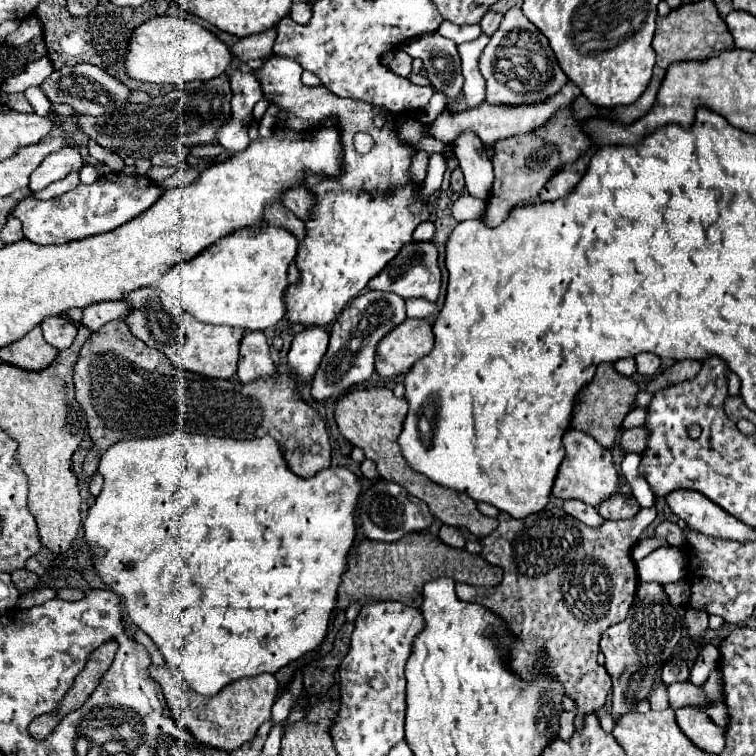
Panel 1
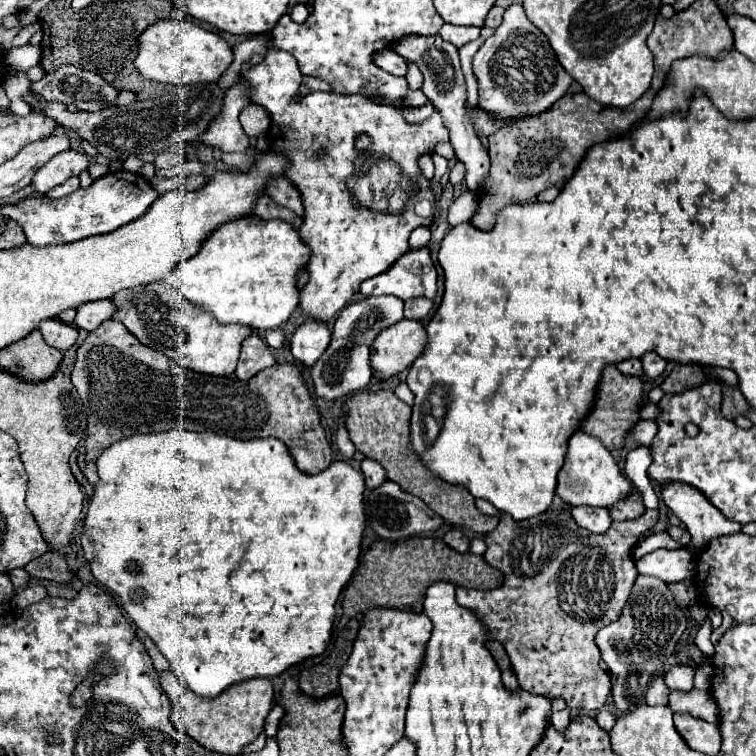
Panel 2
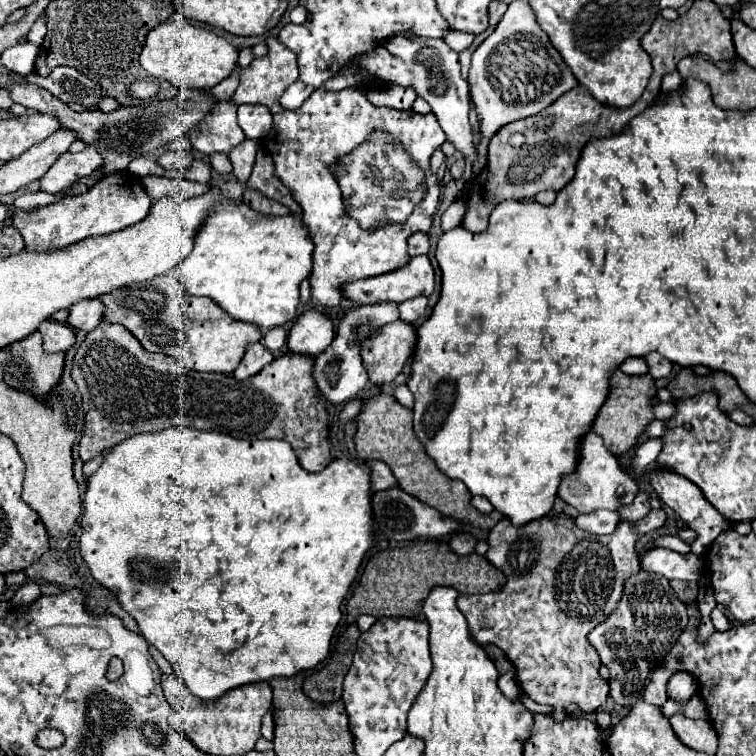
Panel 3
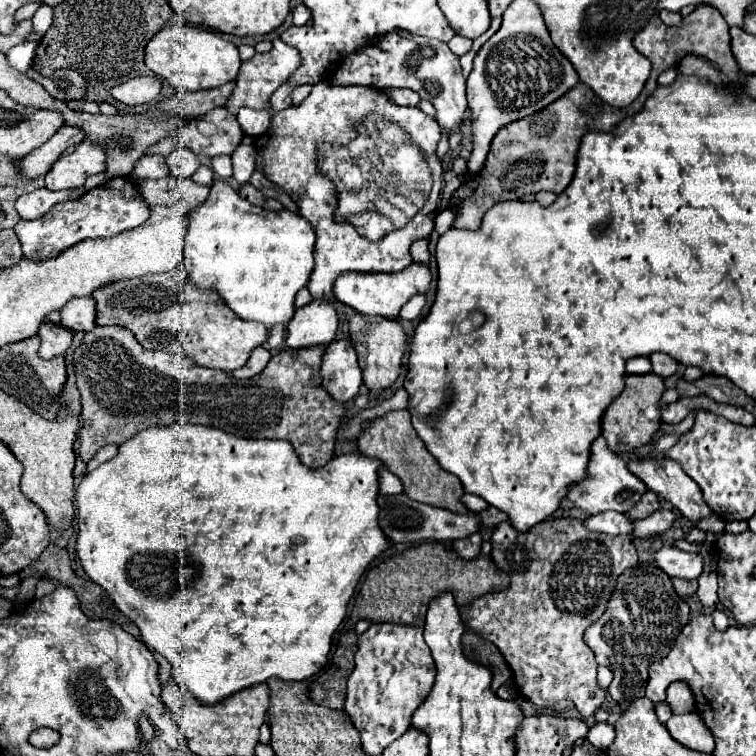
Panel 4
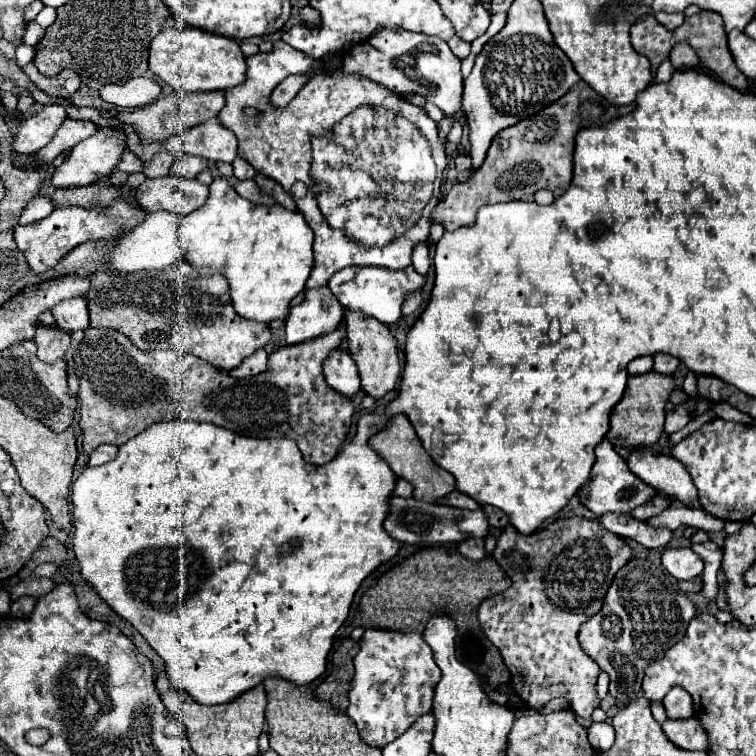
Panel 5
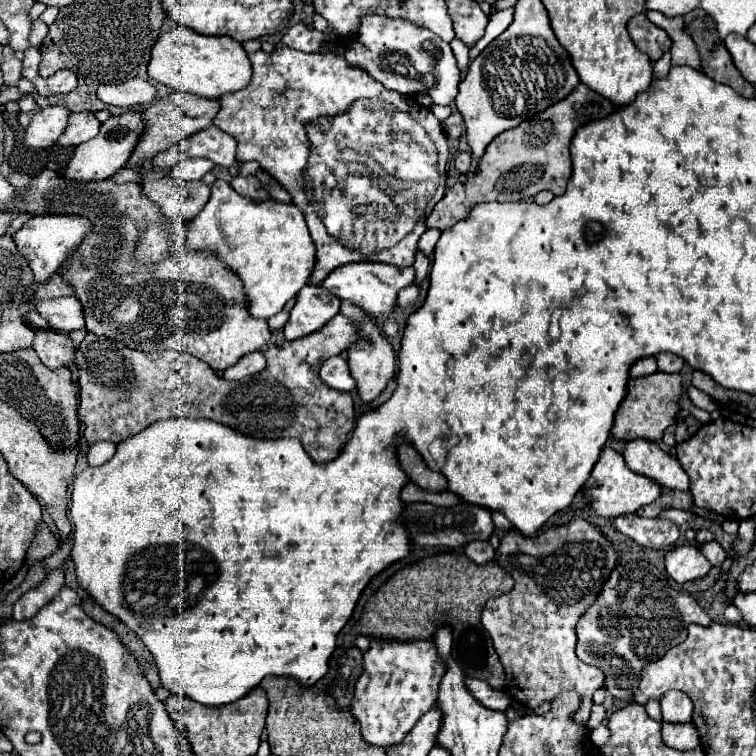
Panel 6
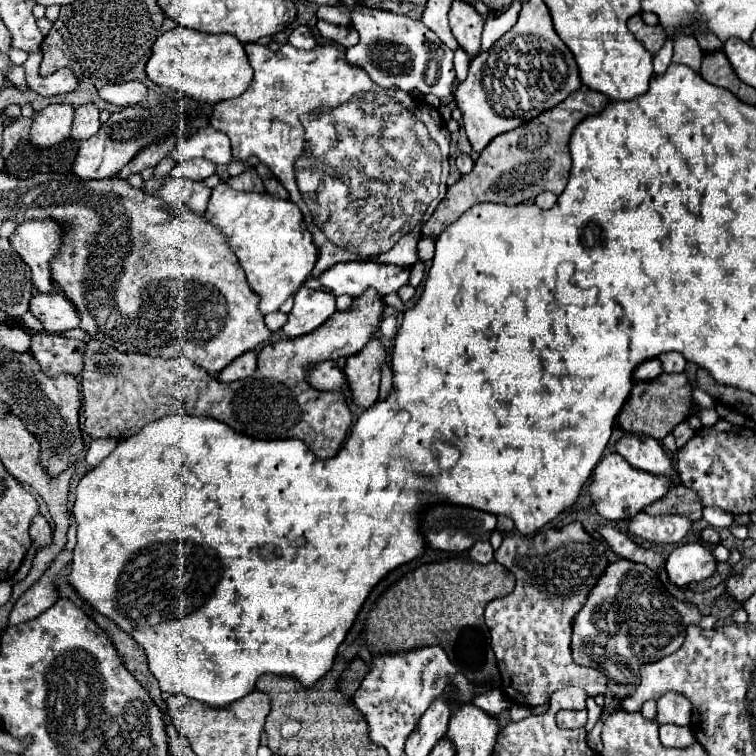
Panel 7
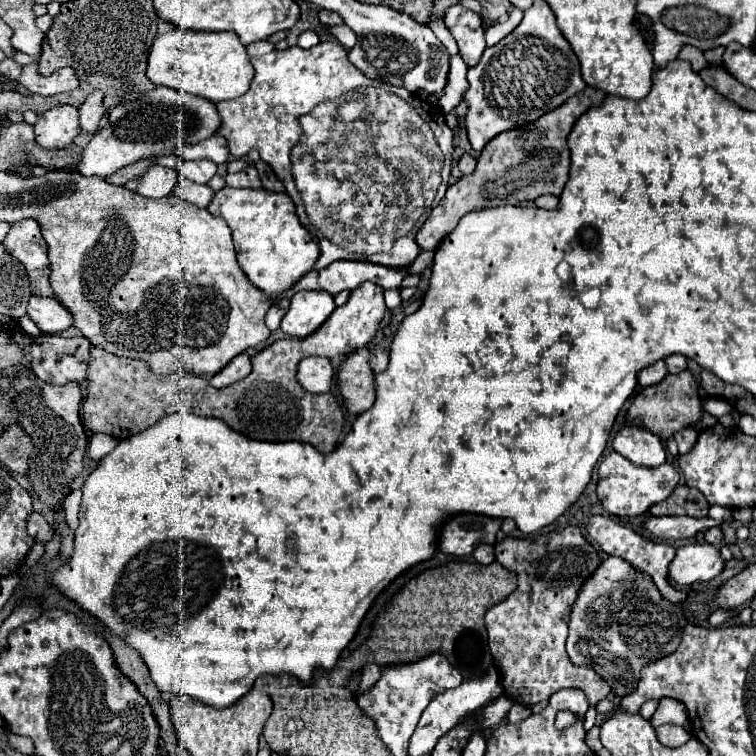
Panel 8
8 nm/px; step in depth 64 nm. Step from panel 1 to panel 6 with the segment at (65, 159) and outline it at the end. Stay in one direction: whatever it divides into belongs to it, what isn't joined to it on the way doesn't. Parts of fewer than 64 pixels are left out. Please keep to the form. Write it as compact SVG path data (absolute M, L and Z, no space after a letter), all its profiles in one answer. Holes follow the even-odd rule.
M128 110L122 116L112 116L110 120L106 120L100 126L98 136L94 136L92 140L76 146L76 152L72 156L72 162L66 166L64 176L70 180L84 180L84 182L92 182L92 180L106 180L112 178L120 168L124 168L126 160L130 158L132 150L136 148L138 140L144 134L144 118L138 110Z

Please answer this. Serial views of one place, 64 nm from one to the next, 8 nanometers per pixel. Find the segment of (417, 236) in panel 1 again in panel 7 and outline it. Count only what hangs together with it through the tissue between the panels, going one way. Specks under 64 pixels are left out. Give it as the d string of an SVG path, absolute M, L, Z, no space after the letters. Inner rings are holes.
M416 262L410 270L410 286L419 286L425 278L425 269L422 262Z

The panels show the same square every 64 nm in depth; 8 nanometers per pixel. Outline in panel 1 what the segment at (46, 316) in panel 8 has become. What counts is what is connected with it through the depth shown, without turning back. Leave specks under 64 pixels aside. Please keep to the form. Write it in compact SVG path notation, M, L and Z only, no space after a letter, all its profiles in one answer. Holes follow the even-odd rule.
M124 300L118 302L98 302L94 306L86 306L82 310L82 320L80 324L90 328L92 332L96 332L98 328L102 328L106 322L110 320L120 320L122 316L126 316L130 312L128 304Z

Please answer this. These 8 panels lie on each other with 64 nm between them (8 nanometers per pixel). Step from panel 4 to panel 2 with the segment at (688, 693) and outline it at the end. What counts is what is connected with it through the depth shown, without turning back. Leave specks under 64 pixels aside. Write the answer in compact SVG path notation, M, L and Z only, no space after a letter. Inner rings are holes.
M674 664L670 666L668 674L664 676L666 686L670 690L678 690L678 692L690 692L694 688L694 668L692 666L682 666L682 664Z

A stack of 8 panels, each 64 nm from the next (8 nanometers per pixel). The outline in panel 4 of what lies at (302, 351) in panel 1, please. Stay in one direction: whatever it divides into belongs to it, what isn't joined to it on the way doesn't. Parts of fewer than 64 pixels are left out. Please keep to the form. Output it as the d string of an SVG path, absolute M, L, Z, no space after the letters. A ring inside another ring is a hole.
M312 298L306 306L296 308L286 326L286 346L302 348L314 344L330 344L336 338L338 314L334 300Z

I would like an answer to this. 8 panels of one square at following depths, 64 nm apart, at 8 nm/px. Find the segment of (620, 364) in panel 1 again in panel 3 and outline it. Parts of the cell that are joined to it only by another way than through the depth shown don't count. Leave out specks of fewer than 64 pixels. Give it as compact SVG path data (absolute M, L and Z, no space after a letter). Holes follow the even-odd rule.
M628 358L622 366L620 366L622 372L626 374L646 374L648 372L648 366L646 366L646 360L644 358Z

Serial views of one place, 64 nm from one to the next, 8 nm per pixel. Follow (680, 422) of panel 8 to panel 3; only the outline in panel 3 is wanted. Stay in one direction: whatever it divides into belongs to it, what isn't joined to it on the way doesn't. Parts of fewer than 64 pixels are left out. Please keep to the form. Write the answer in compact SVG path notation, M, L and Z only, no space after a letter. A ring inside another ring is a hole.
M622 370L614 372L610 396L604 402L602 410L598 412L594 428L592 428L596 434L600 434L604 438L604 444L612 454L622 454L636 446L636 442L644 434L646 426L654 420L654 412L652 412L654 396L656 396L656 386L654 386L654 378L650 374L628 376Z

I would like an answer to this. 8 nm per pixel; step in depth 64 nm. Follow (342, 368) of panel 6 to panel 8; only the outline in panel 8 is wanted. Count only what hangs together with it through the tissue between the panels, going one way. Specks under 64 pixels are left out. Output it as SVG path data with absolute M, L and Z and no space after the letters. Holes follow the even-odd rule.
M306 356L300 360L296 378L302 388L310 394L324 394L332 388L334 382L334 368L330 366L328 358L322 356Z

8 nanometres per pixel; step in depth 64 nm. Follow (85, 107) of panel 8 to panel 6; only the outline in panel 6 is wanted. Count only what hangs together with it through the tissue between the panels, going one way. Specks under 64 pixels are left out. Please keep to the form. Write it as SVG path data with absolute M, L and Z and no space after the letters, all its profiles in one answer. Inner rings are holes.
M78 112L70 116L70 124L62 138L58 140L58 146L76 146L90 138L94 138L100 130L100 122L96 120L94 112Z

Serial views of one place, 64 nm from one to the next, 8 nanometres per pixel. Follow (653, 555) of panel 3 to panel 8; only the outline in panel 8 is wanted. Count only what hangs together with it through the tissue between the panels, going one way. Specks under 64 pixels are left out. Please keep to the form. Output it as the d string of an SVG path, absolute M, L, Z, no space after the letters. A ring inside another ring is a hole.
M688 544L678 548L670 562L670 578L676 584L712 580L724 570L724 558L712 544Z

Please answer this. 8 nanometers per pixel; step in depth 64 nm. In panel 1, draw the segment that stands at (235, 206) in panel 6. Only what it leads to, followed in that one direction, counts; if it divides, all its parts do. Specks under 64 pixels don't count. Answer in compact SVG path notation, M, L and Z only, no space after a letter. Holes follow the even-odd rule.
M260 222L258 226L248 226L236 230L234 234L228 234L226 238L222 238L222 242L214 242L214 246L208 246L196 258L172 266L160 278L158 288L178 298L184 310L188 310L206 324L226 324L226 326L244 328L246 332L266 330L276 326L286 316L284 296L290 286L288 268L290 262L296 258L296 254L298 254L298 240L294 238L294 234L290 234L284 226L270 226L268 222Z

